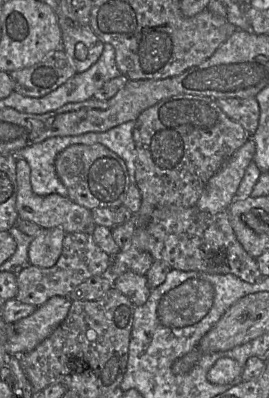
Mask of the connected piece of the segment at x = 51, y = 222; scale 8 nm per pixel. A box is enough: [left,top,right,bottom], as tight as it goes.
[16,157,96,233]

